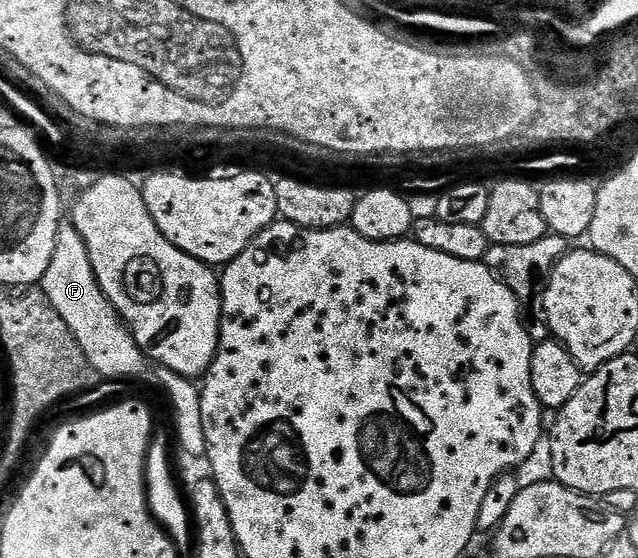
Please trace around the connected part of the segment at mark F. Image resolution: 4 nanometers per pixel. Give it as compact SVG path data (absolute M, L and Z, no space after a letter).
M70 221L60 224L54 257L50 257L50 269L46 269L44 274L42 290L50 305L58 309L58 317L70 325L70 333L74 333L78 345L82 345L82 353L86 353L88 363L97 376L104 375L100 377L108 381L128 381L131 375L143 373L146 356L102 293L98 277L94 277L94 265L90 265L86 241L82 241L82 233L78 233Z

